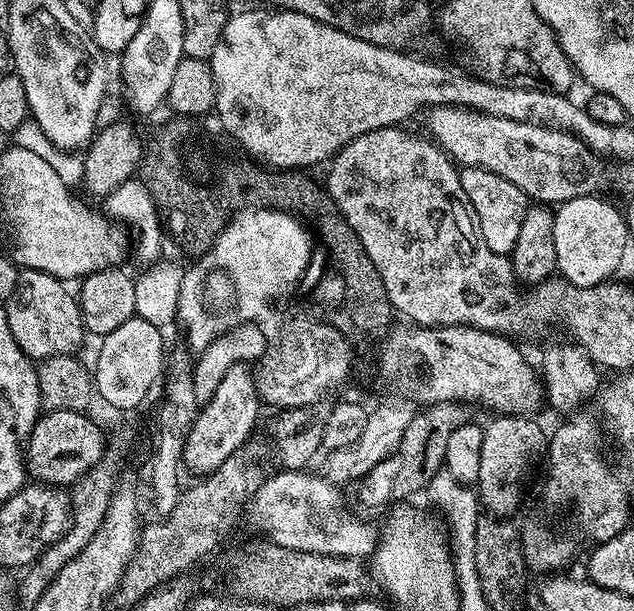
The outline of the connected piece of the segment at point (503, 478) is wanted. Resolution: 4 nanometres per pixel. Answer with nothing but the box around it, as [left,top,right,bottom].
[476,415,548,518]

